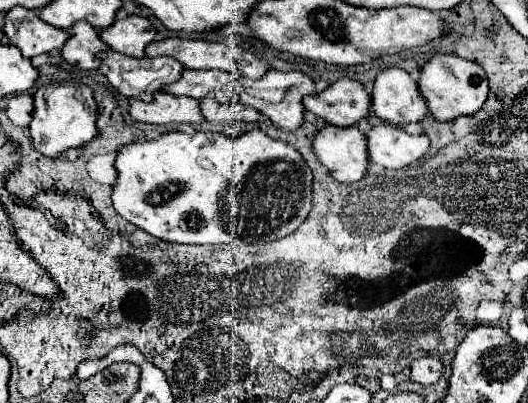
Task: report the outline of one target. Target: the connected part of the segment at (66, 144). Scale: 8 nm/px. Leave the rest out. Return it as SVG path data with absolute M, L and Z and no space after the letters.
M80 81L42 85L34 95L34 113L30 123L34 149L50 159L60 157L68 149L78 149L98 135L96 119L98 103L88 85Z

